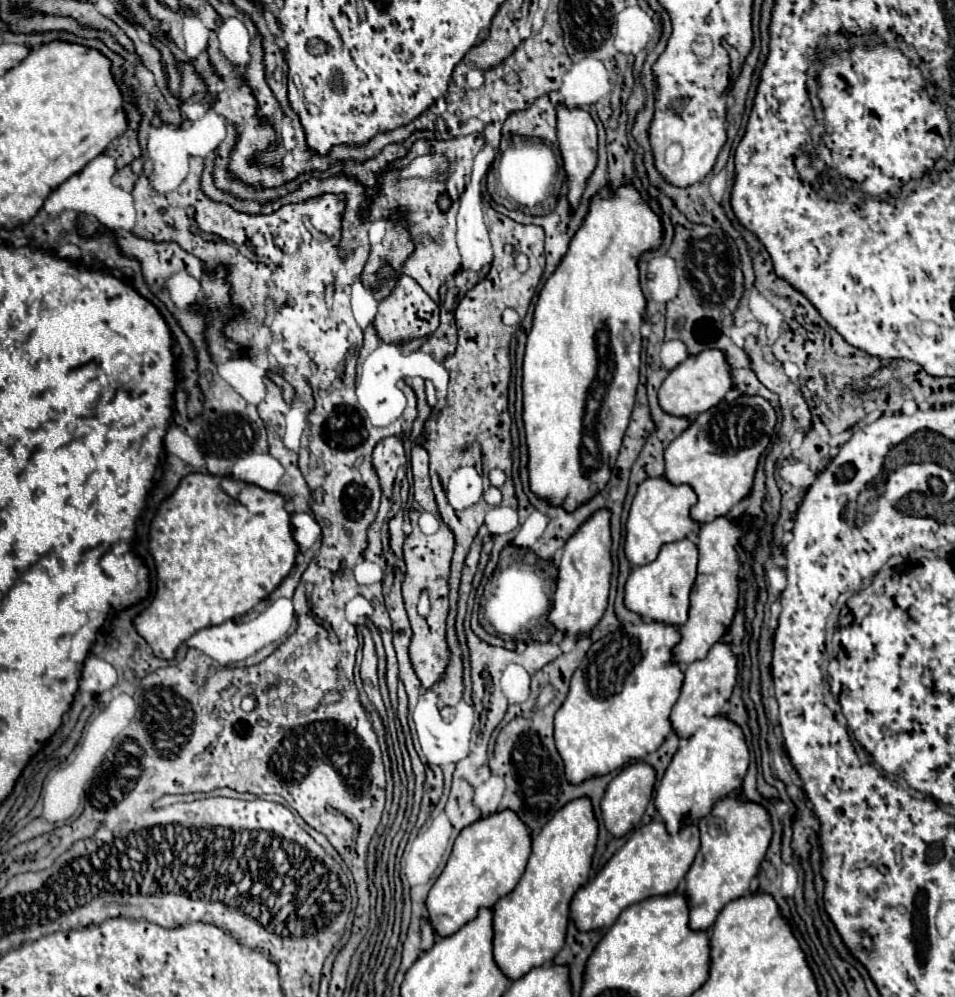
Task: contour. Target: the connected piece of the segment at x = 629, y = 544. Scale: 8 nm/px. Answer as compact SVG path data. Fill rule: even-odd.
M665 477L659 479L645 479L631 503L629 519L627 519L627 535L625 535L625 557L629 559L631 567L641 567L651 561L655 561L659 549L663 543L679 541L687 533L697 531L699 523L695 523L689 515L689 509L697 503L697 495L689 485L677 485L673 487L667 483Z

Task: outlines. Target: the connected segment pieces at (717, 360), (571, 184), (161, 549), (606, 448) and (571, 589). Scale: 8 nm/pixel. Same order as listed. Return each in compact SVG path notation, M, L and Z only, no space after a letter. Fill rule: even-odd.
M703 351L687 357L679 367L675 367L659 387L657 397L665 413L675 417L691 417L715 407L727 391L731 391L731 375L727 375L727 361L723 359L723 353Z
M559 105L557 109L557 141L559 151L563 159L563 169L567 175L567 201L571 209L579 207L579 199L585 191L587 179L597 167L597 127L589 113L583 109L567 109L565 105Z
M189 473L179 481L177 489L159 505L151 521L149 553L155 559L157 591L149 607L133 619L135 631L149 643L155 657L173 659L175 649L195 635L195 631L249 613L289 575L299 551L289 519L291 513L285 511L285 497L279 493L203 473Z
M621 185L611 191L607 199L601 199L597 195L591 201L589 213L581 225L581 229L575 233L575 239L569 245L567 255L559 263L557 271L547 279L539 293L539 301L535 305L535 319L533 319L533 329L527 335L527 349L525 349L525 359L523 359L523 425L525 425L525 439L527 439L527 451L529 451L529 489L543 501L547 501L553 507L563 507L565 511L575 511L589 499L593 499L603 487L607 485L611 477L611 469L617 461L617 453L621 449L621 439L625 435L631 411L633 411L633 401L635 401L635 389L639 385L639 355L641 355L641 333L639 327L643 323L645 315L645 297L639 285L639 267L637 259L643 251L659 247L663 237L663 227L659 217L641 201L641 195L633 189L633 185Z
M607 509L597 511L565 543L563 557L559 561L557 589L553 593L553 609L549 613L549 623L557 631L563 631L565 637L589 635L605 613L607 597L609 597L609 579L611 579L609 517L611 513Z

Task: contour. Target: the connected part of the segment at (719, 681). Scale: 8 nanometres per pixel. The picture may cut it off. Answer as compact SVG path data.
M715 643L703 659L689 663L685 667L685 681L681 687L681 697L677 699L677 703L669 715L675 735L681 739L691 737L703 719L717 715L723 709L723 705L729 701L735 679L737 679L737 657L735 657L731 645L727 645L727 643Z

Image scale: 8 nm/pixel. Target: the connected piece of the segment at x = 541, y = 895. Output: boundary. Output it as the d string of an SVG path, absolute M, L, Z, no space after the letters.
M587 799L567 803L567 807L535 835L527 869L517 887L495 903L493 961L509 981L517 981L527 971L551 963L563 947L569 923L569 903L575 891L589 879L597 829L597 819Z

